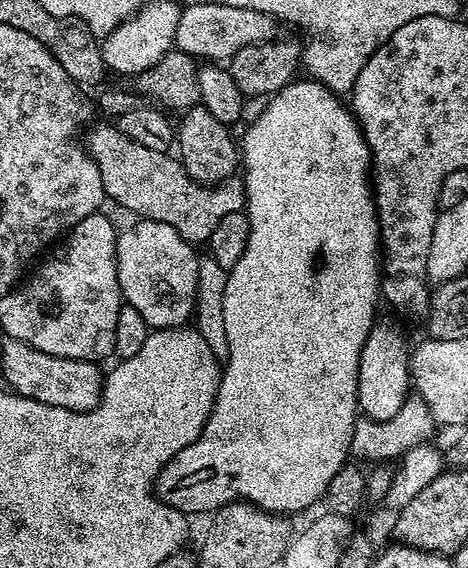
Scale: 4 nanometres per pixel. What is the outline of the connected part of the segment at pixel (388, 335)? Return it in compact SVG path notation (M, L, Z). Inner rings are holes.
M378 318L366 337L359 356L358 399L366 418L389 420L401 409L411 391L410 348L402 327L391 319Z

